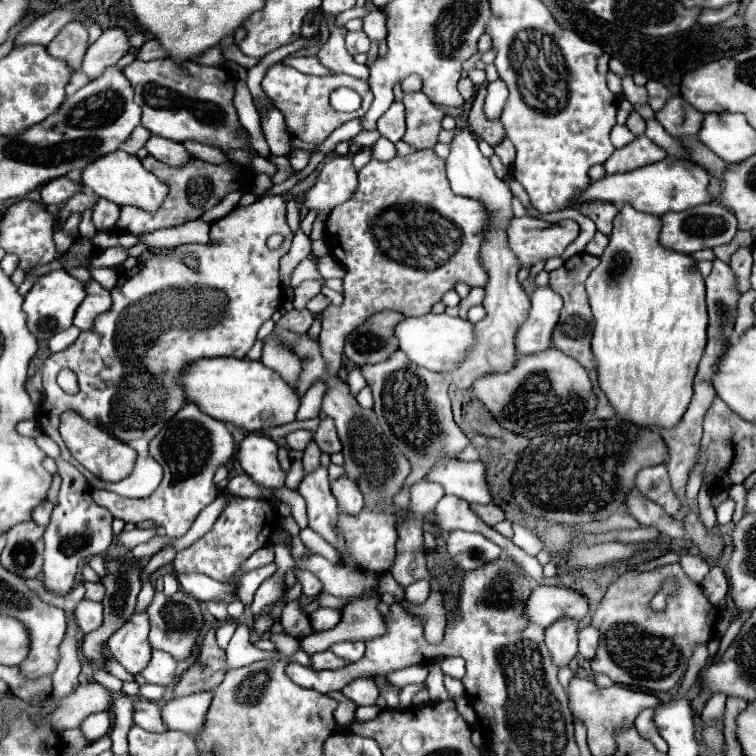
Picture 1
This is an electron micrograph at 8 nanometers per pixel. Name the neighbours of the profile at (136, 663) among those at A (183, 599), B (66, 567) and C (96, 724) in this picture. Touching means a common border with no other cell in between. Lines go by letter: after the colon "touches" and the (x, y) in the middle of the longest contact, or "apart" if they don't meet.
A: touches (149, 630)
B: apart
C: apart

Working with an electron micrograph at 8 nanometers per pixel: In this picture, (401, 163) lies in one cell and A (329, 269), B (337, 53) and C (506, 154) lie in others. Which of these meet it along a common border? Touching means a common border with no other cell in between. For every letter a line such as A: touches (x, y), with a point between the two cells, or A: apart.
A: touches (340, 263)
B: apart
C: apart

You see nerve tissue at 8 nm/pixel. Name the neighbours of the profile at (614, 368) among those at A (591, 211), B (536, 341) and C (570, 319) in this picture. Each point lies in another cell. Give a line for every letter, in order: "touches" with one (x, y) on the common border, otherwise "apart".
A: touches (613, 221)
B: apart
C: touches (593, 320)

